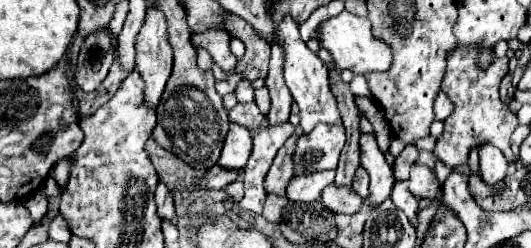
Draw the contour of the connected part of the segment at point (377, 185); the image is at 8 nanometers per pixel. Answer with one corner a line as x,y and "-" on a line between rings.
372,133
360,135
360,163
370,175
370,201
374,207
378,207
384,199
390,197
394,173
378,149

